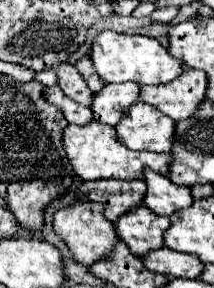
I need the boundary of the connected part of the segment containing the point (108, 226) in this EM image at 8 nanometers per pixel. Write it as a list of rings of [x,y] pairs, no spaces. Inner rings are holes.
[[[89,201],[55,211],[55,215],[53,215],[53,231],[69,247],[71,257],[77,263],[85,265],[85,267],[93,265],[93,261],[99,261],[101,257],[107,257],[109,249],[113,249],[113,245],[119,241],[119,237],[117,237],[117,233],[113,229],[113,223],[105,221],[105,217],[103,217],[101,205],[89,203]]]

